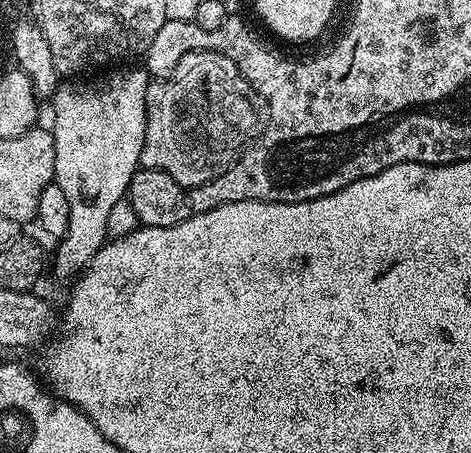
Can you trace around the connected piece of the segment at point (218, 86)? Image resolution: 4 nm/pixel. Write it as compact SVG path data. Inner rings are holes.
M186 52L174 70L162 78L152 79L147 85L147 129L139 163L143 168L169 174L169 178L185 190L199 188L232 168L263 131L264 123L265 105L261 94L253 90L233 61L219 52Z

